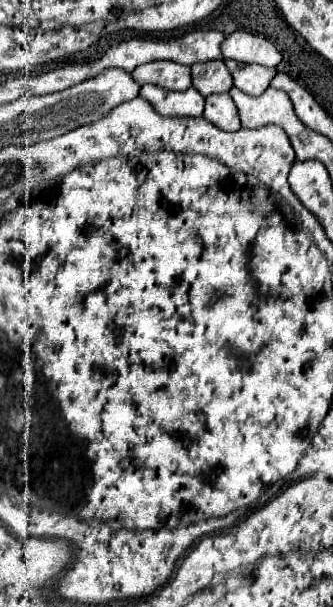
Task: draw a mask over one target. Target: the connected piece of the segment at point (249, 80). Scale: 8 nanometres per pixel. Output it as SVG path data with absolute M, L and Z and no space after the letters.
M226 59L224 63L234 77L234 85L246 95L262 95L276 75L276 69L268 69L256 63L240 63L232 59Z

